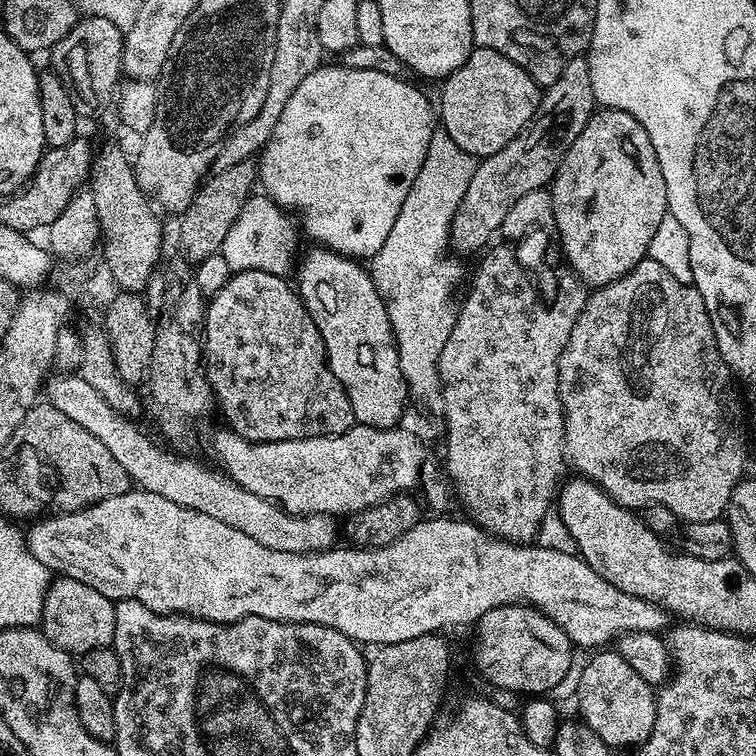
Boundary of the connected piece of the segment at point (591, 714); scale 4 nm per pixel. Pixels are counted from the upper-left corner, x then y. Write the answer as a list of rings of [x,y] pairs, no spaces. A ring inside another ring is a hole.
[[[600,650],[589,656],[592,657],[588,661],[583,661],[578,690],[574,697],[574,704],[580,707],[579,719],[588,724],[590,730],[594,730],[594,734],[598,734],[598,738],[602,738],[602,742],[608,744],[609,749],[616,750],[628,748],[631,744],[633,746],[643,744],[650,730],[654,728],[656,692],[653,685],[647,684],[642,674],[638,674],[638,670],[634,670],[634,666],[630,666],[630,662],[626,662],[615,650]]]

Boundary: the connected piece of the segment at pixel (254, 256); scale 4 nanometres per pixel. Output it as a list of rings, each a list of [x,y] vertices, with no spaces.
[[[253,194],[249,196],[244,201],[244,205],[241,206],[240,213],[237,214],[236,220],[230,226],[224,241],[222,242],[219,253],[224,256],[232,270],[239,270],[241,268],[266,270],[275,276],[287,277],[289,273],[293,271],[294,256],[292,260],[292,254],[296,250],[297,229],[294,227],[294,224],[294,229],[292,229],[291,223],[293,224],[293,221],[289,219],[284,209],[279,208],[273,200],[268,199],[268,197],[263,194]]]

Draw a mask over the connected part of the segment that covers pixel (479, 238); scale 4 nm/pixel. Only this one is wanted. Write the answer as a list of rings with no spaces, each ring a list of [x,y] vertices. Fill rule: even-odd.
[[[579,55],[570,62],[566,62],[566,70],[562,70],[560,77],[548,89],[543,91],[540,104],[527,127],[510,140],[502,150],[498,150],[496,154],[490,154],[489,157],[481,159],[477,163],[474,178],[470,178],[470,186],[466,186],[466,194],[452,219],[450,244],[457,253],[476,251],[476,253],[479,253],[489,243],[487,240],[495,232],[497,235],[503,229],[506,214],[509,213],[514,203],[522,198],[523,194],[547,187],[551,183],[557,169],[560,167],[561,158],[568,152],[574,138],[585,128],[585,124],[592,116],[595,108],[593,91],[590,90],[590,68],[587,59],[583,55]]]

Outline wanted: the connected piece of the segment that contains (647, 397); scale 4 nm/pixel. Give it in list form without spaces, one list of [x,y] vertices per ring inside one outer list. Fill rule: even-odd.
[[[645,258],[622,278],[595,289],[589,295],[582,314],[578,314],[578,322],[574,322],[574,330],[570,330],[570,338],[560,355],[558,386],[560,405],[564,411],[564,460],[572,463],[583,479],[592,480],[623,508],[642,510],[649,504],[661,504],[680,522],[710,522],[721,519],[727,513],[732,491],[745,475],[744,463],[748,460],[744,412],[740,409],[739,398],[736,397],[737,385],[732,372],[718,350],[706,302],[702,302],[702,294],[698,294],[698,290],[691,284],[678,282],[678,278],[674,278],[674,274],[669,274],[663,266],[658,266],[658,262]]]

